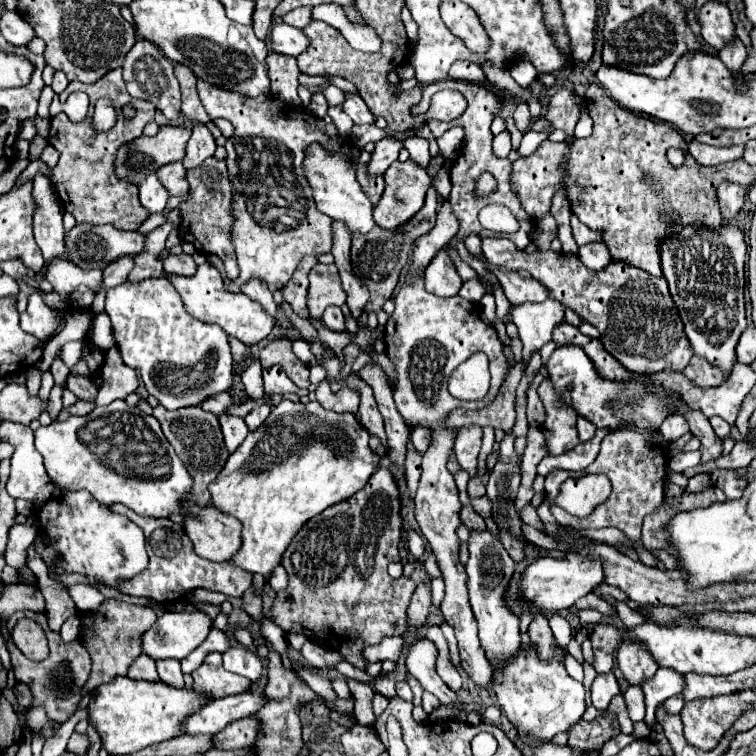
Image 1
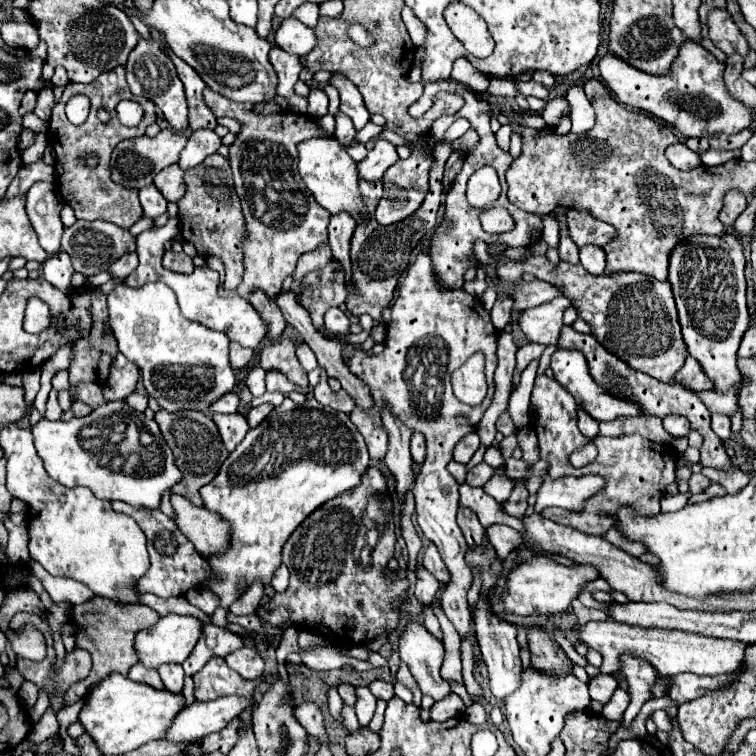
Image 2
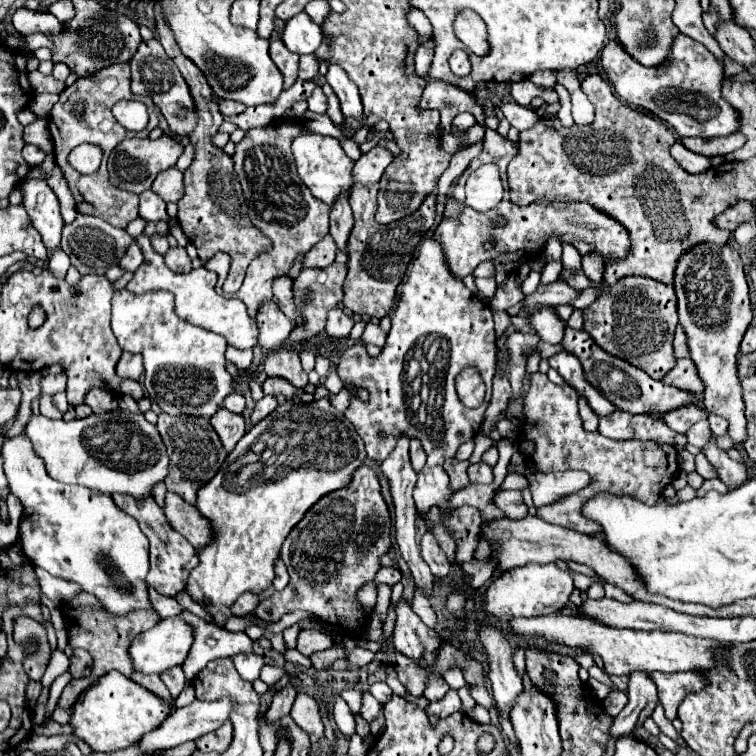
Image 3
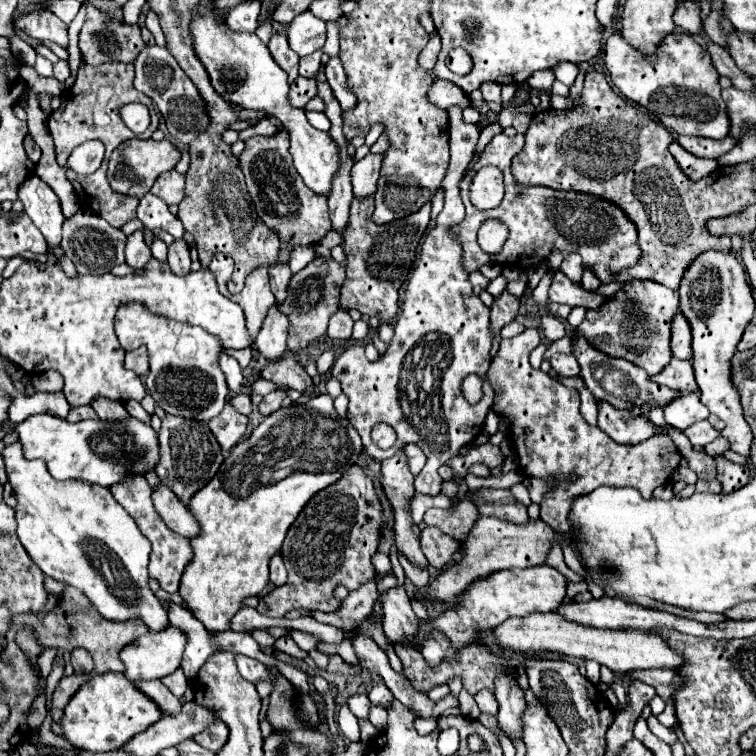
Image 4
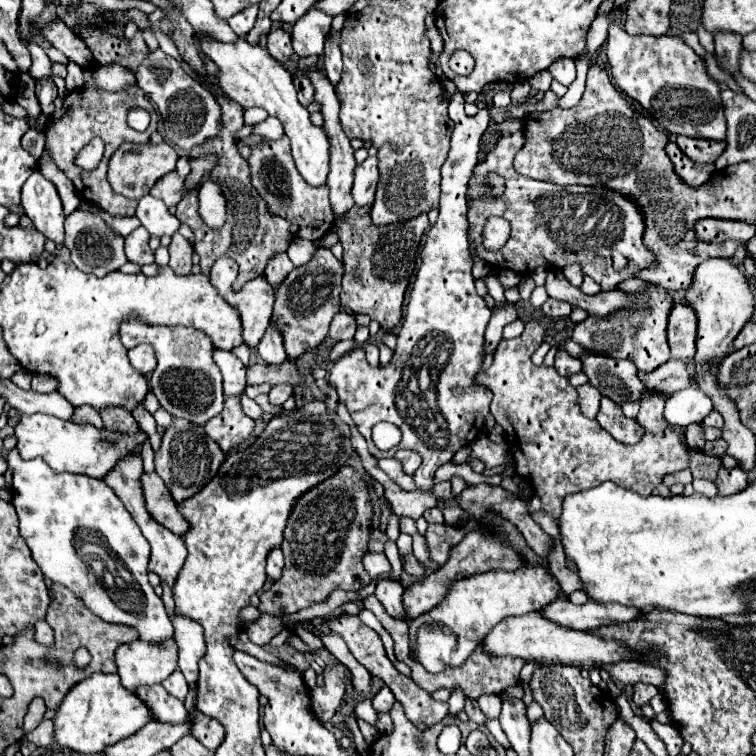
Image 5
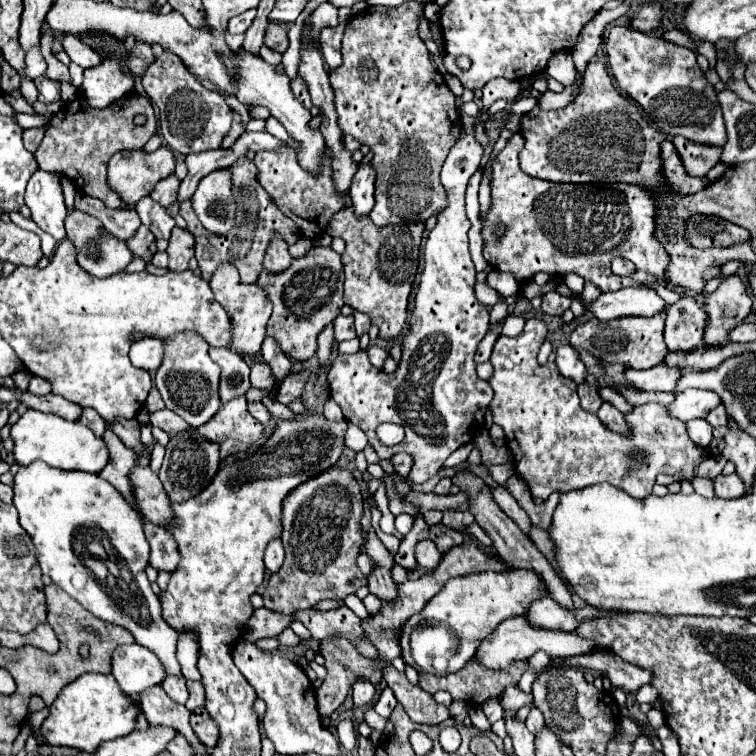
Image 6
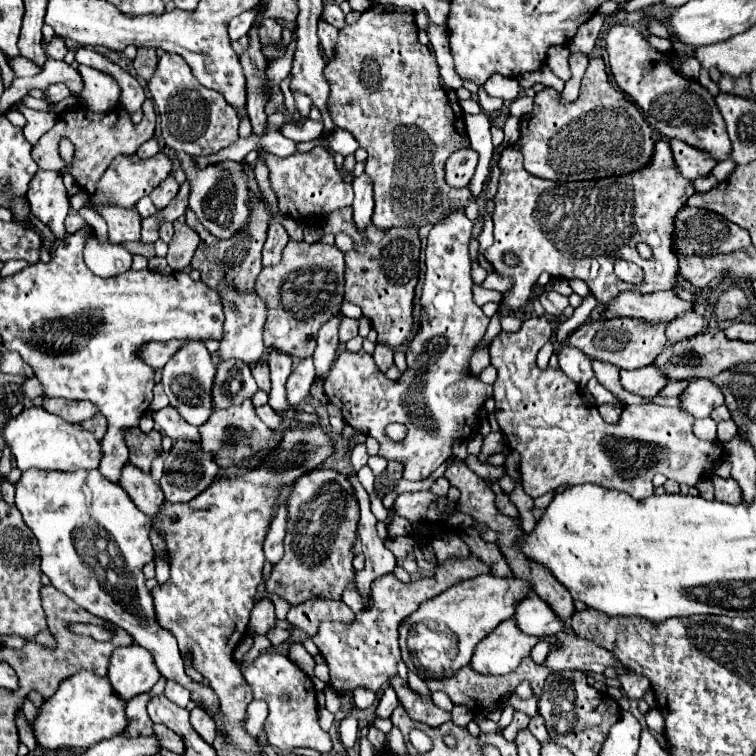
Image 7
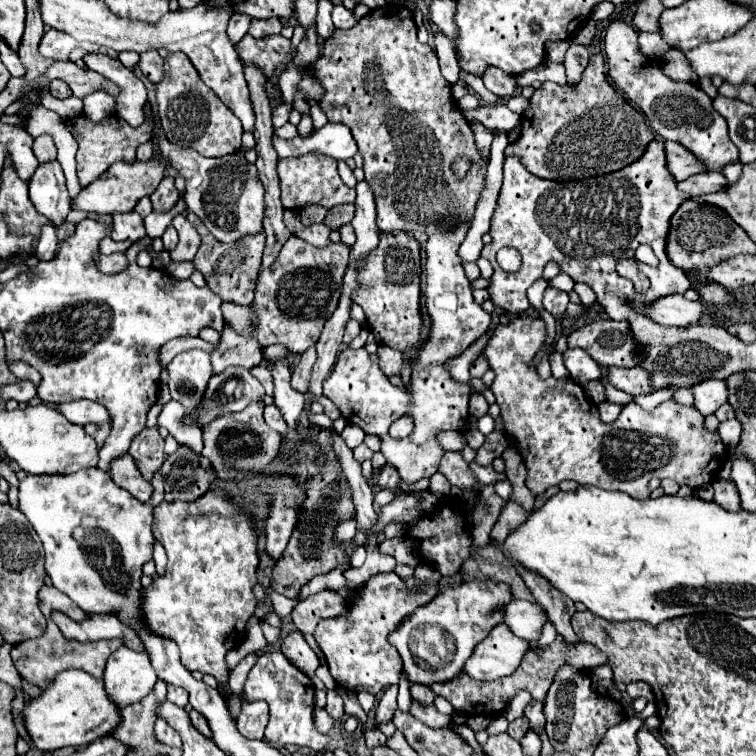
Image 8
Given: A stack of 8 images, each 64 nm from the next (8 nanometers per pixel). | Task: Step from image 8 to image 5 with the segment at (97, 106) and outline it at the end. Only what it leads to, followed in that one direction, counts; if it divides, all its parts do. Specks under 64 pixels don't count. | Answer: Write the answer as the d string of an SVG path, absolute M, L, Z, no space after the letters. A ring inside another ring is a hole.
M110 64L110 66L98 66L94 72L94 82L98 88L108 90L108 92L116 92L122 88L128 88L132 84L136 84L136 78L132 72L128 72L124 66L118 64Z

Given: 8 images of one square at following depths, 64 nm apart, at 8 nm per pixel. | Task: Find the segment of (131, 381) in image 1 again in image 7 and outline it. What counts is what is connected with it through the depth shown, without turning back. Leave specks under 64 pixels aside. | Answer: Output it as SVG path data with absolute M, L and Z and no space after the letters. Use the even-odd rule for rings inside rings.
M168 340L168 342L148 342L138 350L138 358L144 360L154 370L162 370L172 352L182 346L182 340Z

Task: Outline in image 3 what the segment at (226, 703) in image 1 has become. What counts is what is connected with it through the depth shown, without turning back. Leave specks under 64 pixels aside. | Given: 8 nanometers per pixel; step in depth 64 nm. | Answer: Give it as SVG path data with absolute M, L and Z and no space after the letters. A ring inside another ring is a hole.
M194 700L184 708L176 708L160 728L146 734L140 740L140 748L144 752L152 750L168 750L178 744L196 740L216 728L220 728L228 720L228 712L232 704L228 700L214 700L214 702L200 702Z

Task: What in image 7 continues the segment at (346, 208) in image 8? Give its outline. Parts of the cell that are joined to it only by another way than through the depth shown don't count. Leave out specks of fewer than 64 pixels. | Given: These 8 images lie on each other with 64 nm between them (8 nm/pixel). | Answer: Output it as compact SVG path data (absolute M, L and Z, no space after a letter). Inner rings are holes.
M340 208L324 218L324 232L330 234L348 234L354 240L352 250L344 252L346 260L346 284L344 300L360 306L362 314L372 322L372 328L378 332L378 342L390 348L400 348L412 336L412 300L414 286L418 282L418 254L420 254L420 236L418 228L388 228L380 230L374 224L368 224L366 240L356 232L352 220L352 208Z

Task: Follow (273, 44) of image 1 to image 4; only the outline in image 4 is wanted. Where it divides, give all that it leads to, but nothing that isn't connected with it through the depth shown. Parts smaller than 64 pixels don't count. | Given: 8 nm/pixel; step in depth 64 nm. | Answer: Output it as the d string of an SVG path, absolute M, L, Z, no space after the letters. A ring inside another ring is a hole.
M310 10L302 12L288 24L288 44L298 56L308 56L320 50L326 42L326 22L316 18Z

